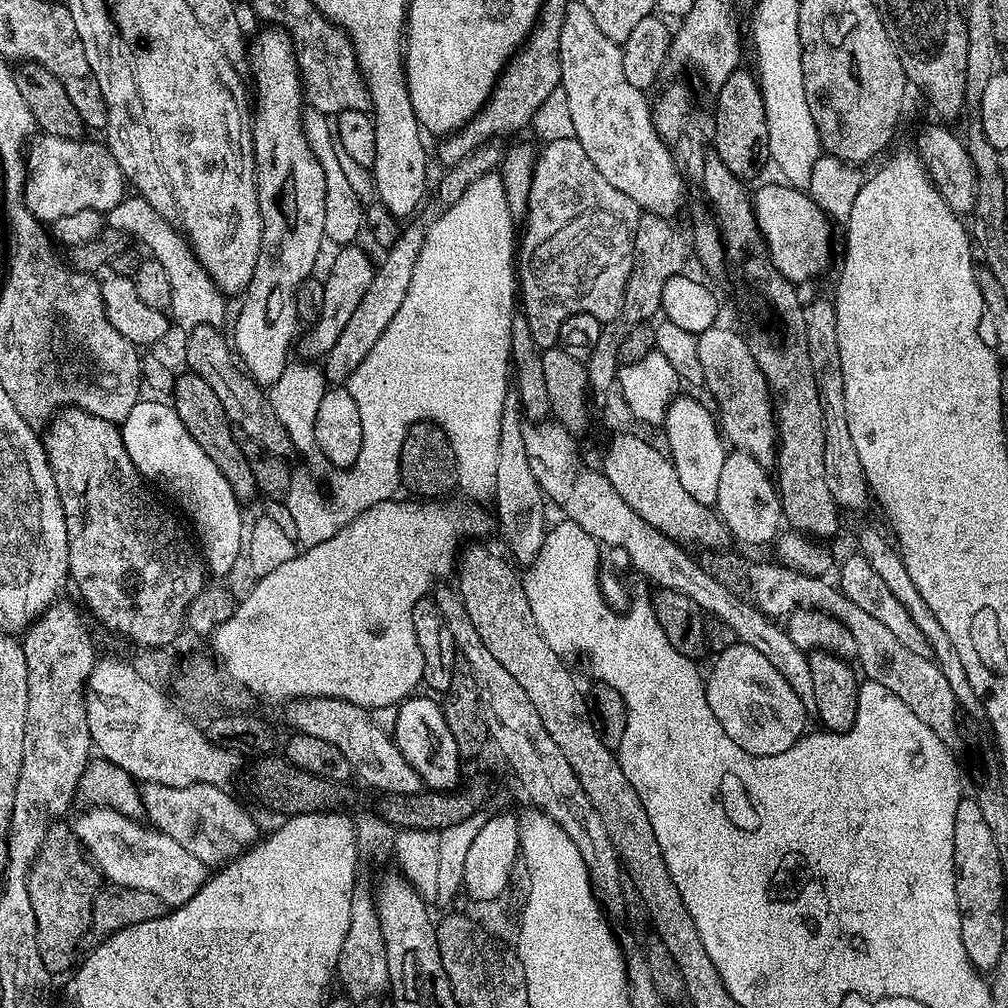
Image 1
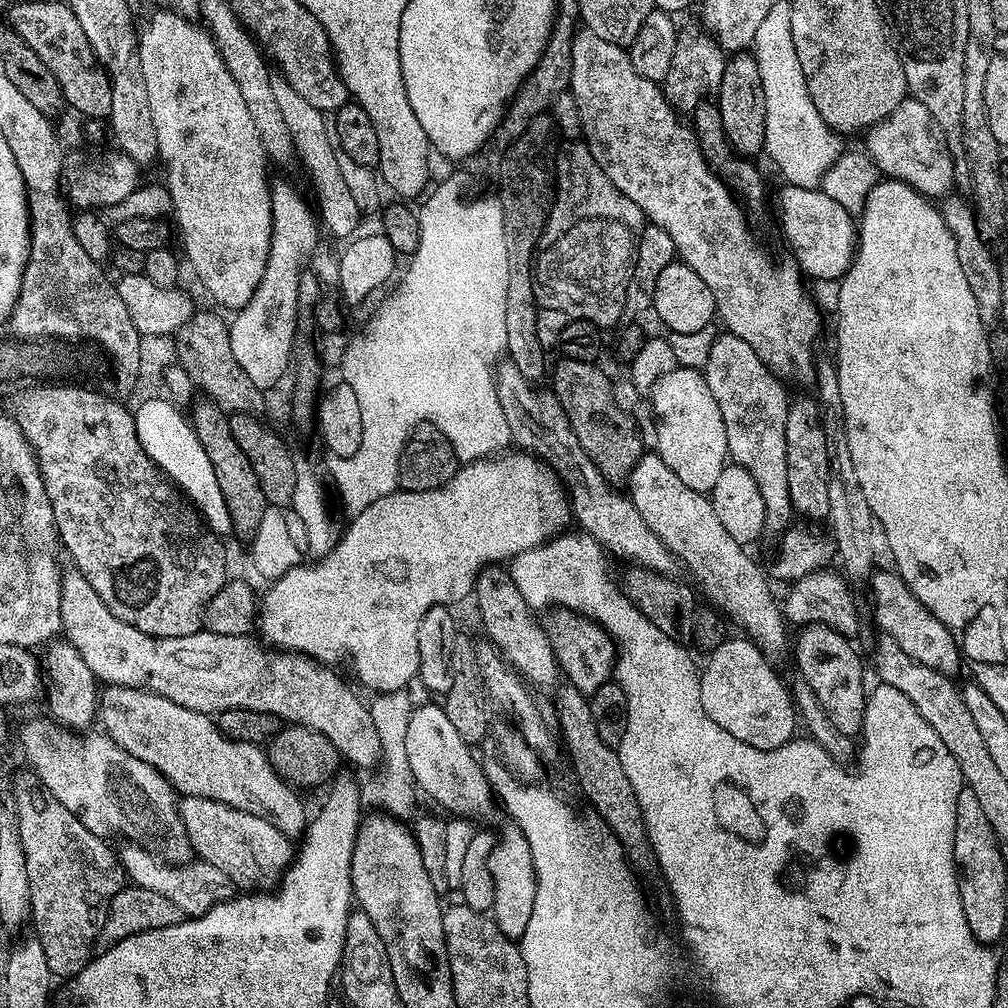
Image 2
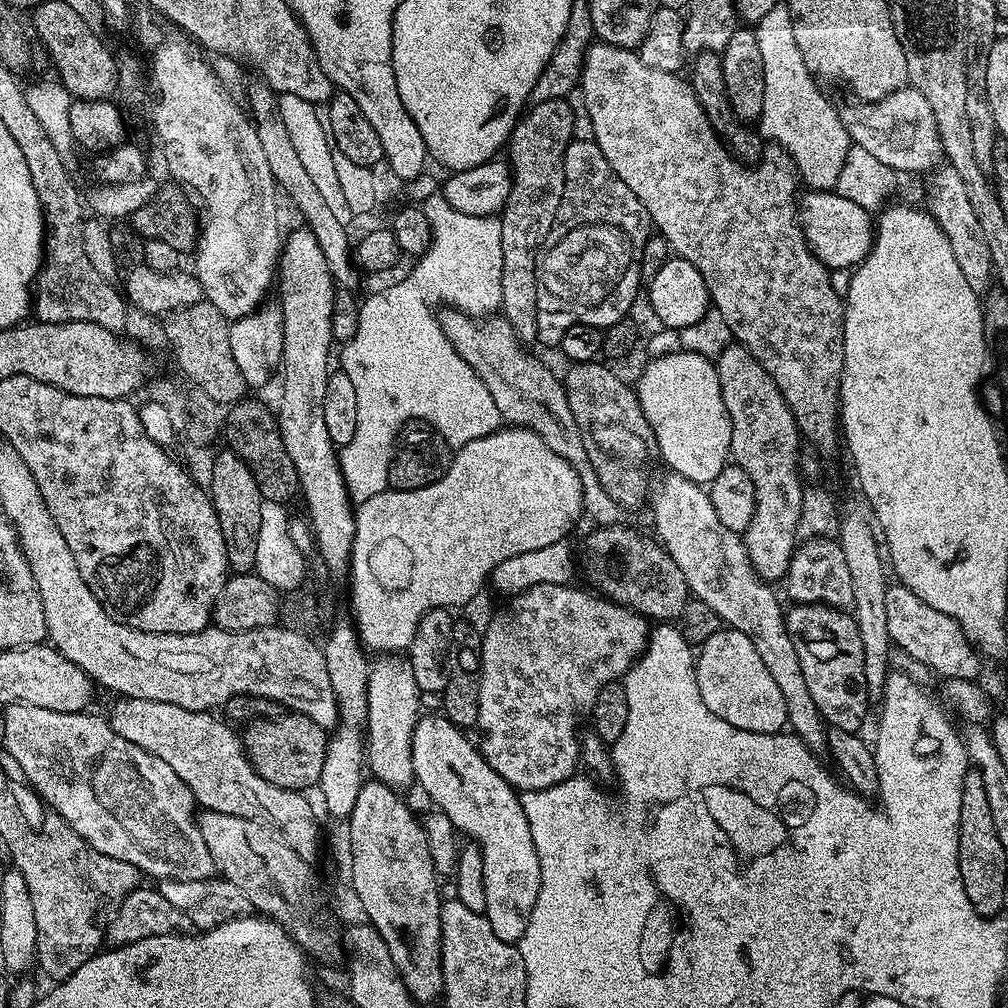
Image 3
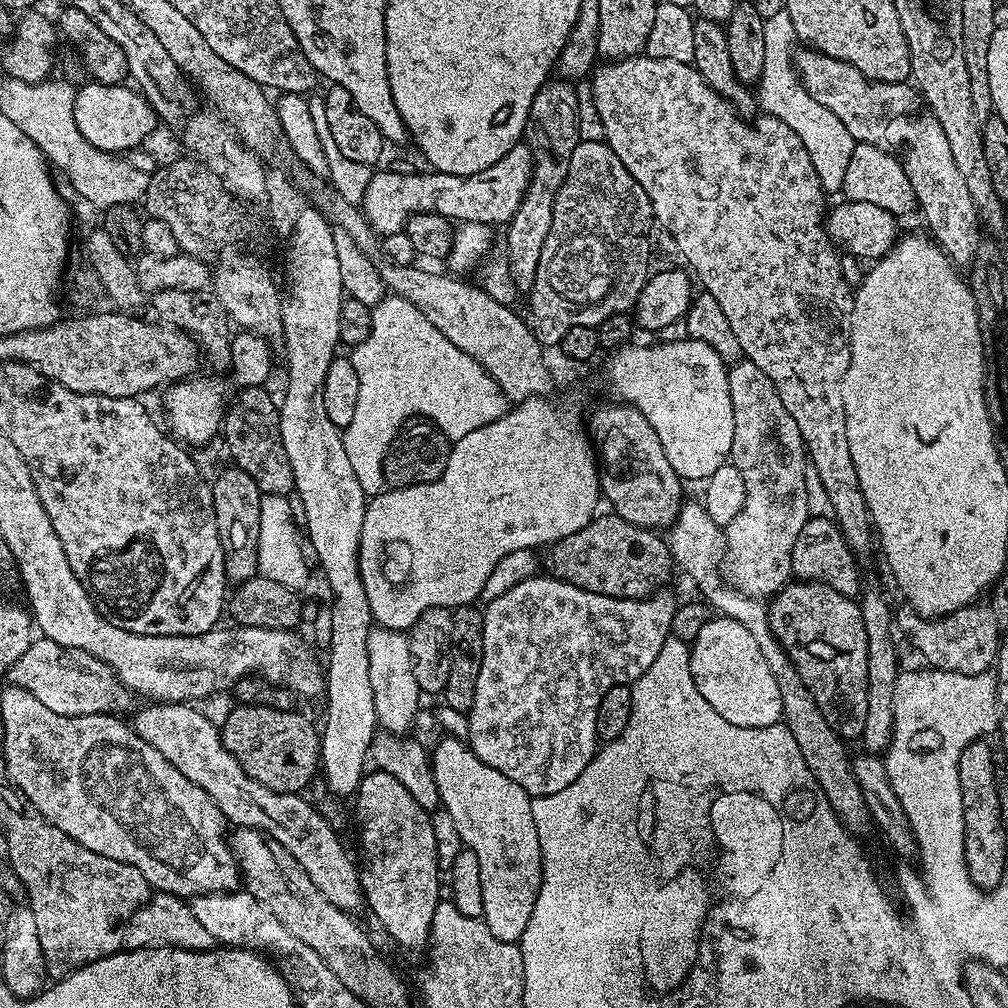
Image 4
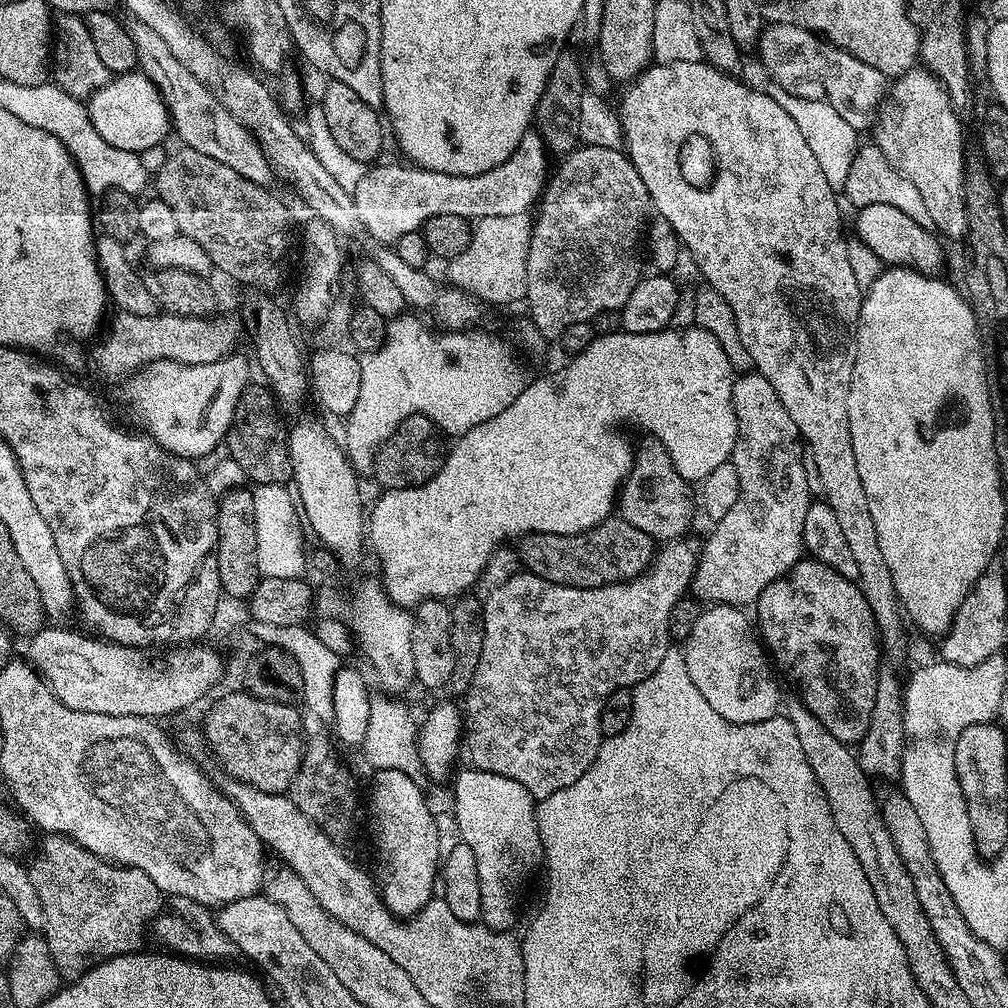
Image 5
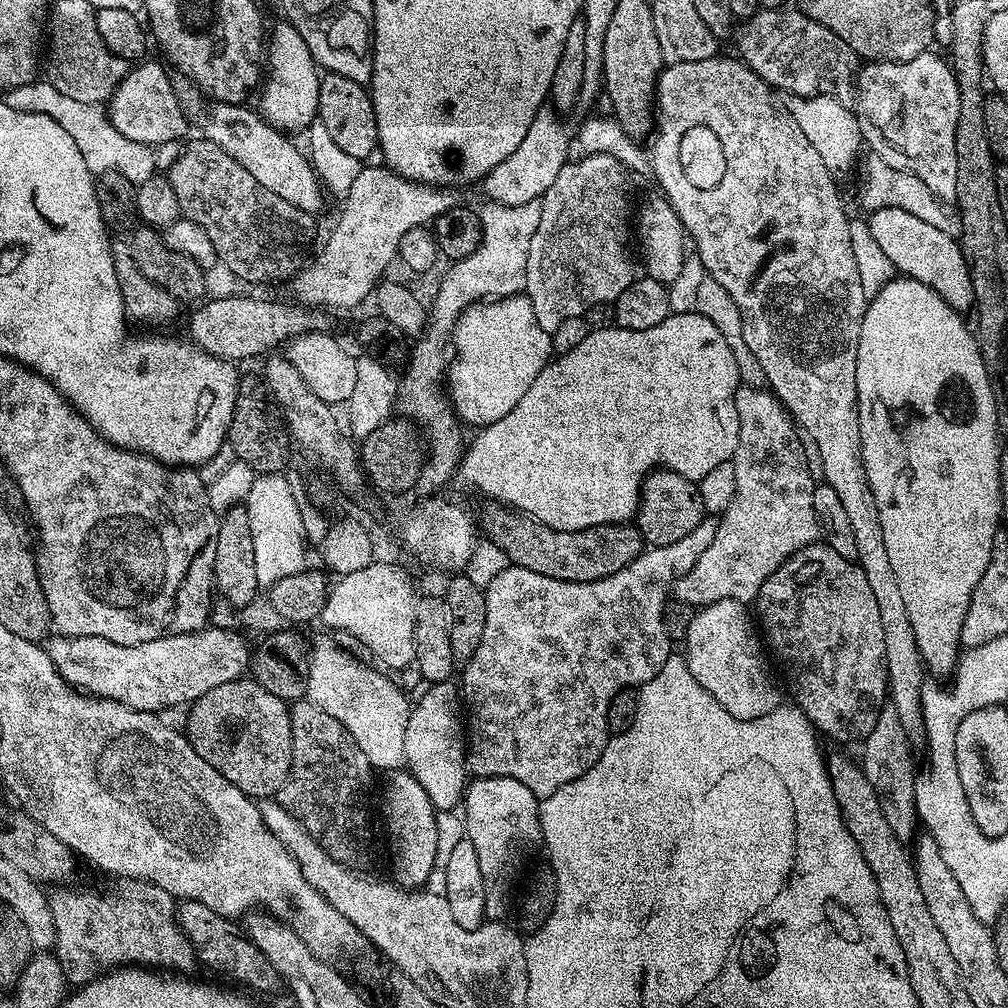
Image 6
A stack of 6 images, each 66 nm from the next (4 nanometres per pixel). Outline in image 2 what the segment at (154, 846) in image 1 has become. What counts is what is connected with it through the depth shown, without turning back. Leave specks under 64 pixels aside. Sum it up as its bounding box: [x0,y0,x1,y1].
[118,842,234,917]

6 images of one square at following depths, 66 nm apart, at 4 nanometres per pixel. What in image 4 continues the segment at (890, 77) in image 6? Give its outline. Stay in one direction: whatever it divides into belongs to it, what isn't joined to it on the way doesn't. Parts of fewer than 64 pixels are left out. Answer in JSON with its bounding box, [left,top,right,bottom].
[902,114,982,265]

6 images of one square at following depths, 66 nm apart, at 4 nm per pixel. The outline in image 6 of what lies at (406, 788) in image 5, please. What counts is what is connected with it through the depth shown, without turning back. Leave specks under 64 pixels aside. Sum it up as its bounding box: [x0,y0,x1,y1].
[384,770,438,890]

